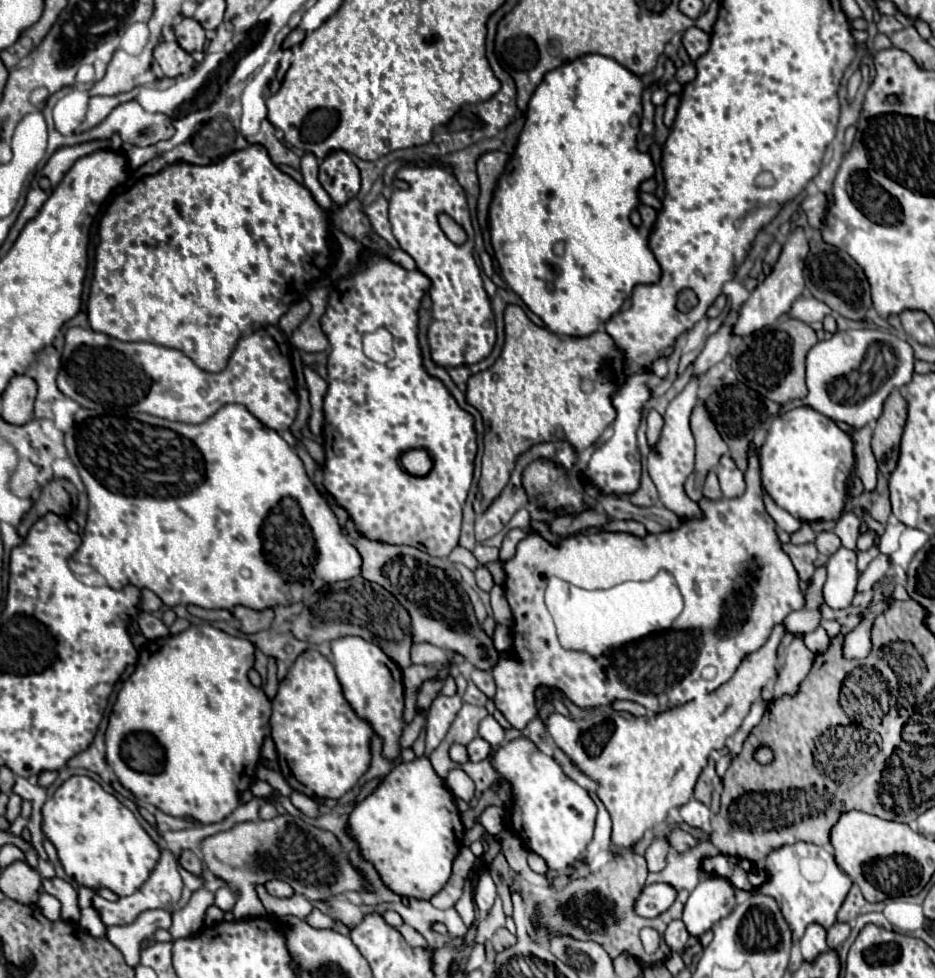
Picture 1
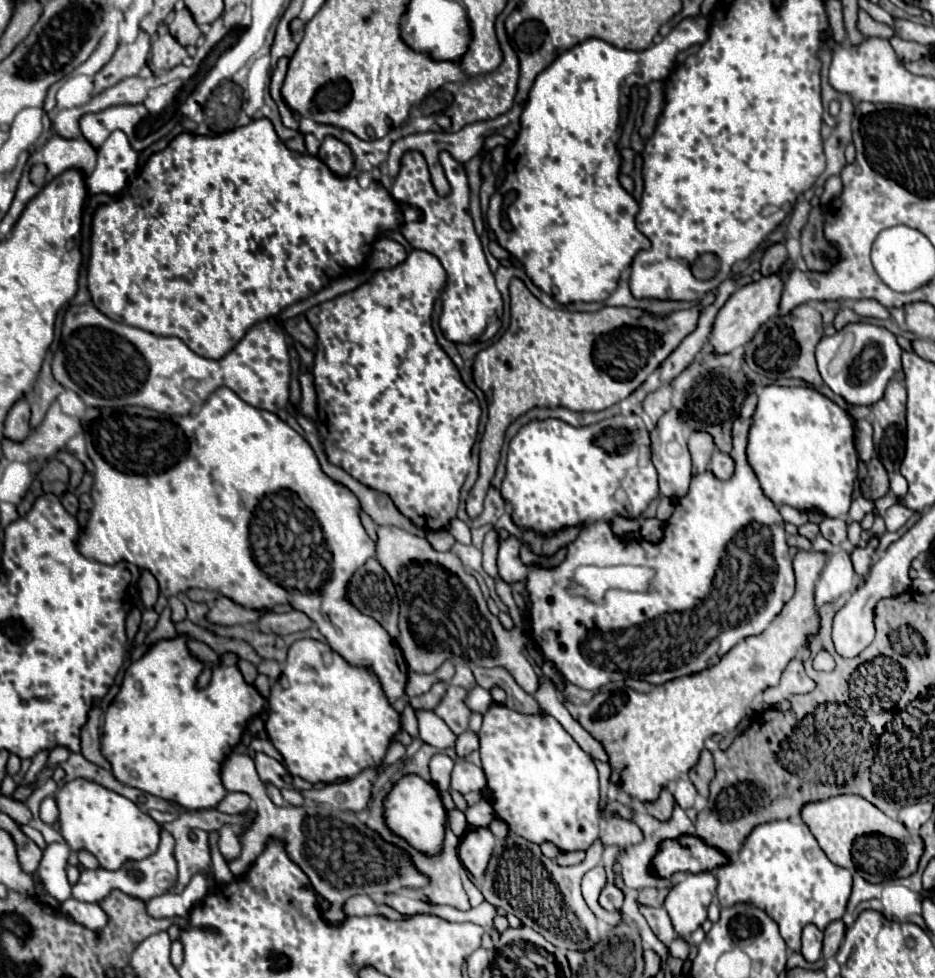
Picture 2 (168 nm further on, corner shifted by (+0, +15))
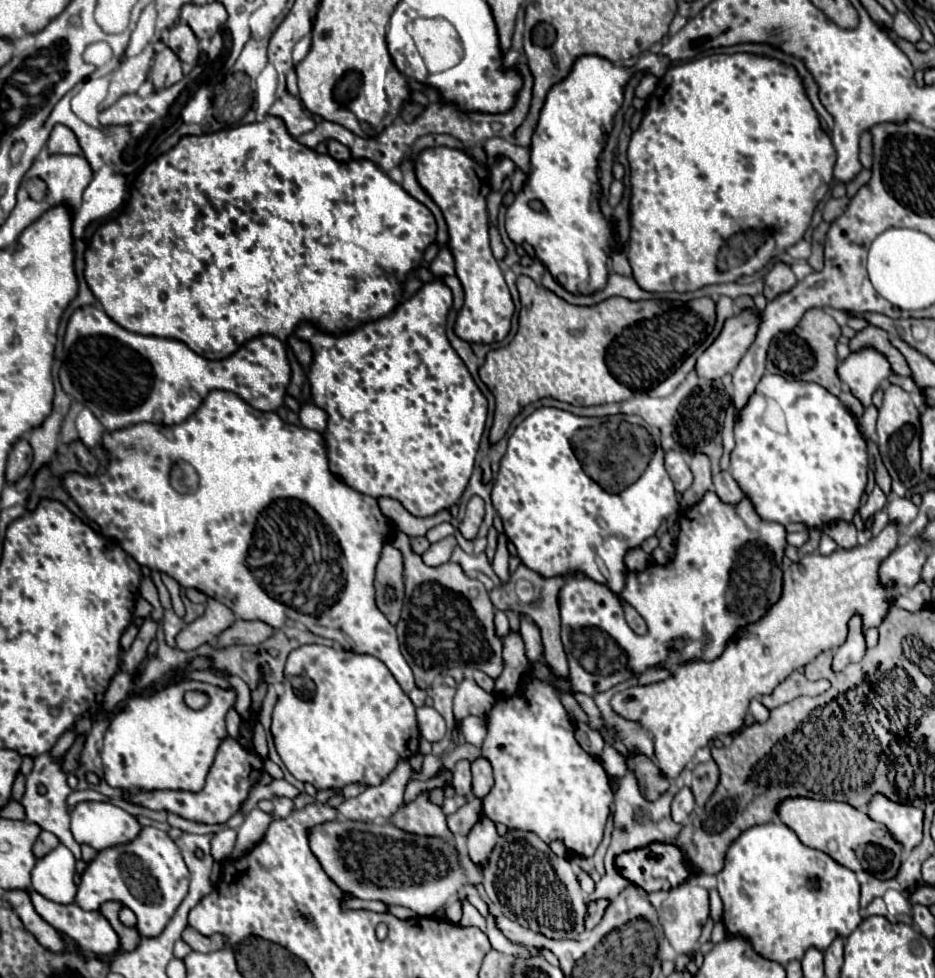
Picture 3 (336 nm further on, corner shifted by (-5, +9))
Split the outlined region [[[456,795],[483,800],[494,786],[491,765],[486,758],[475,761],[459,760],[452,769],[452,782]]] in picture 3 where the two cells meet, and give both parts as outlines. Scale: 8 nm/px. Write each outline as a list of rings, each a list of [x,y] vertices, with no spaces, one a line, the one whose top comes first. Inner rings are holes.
[[[480,757],[471,761],[472,797],[483,800],[494,786],[494,776],[491,765],[486,758]]]
[[[467,759],[459,760],[452,769],[452,782],[456,795],[472,798],[471,762]]]

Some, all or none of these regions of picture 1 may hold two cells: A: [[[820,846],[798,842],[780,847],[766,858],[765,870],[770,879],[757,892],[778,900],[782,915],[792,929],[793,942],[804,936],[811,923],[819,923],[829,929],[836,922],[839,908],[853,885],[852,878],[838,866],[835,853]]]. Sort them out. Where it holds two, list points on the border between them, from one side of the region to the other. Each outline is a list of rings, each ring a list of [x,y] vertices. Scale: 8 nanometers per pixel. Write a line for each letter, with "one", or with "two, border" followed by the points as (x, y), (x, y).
A: one

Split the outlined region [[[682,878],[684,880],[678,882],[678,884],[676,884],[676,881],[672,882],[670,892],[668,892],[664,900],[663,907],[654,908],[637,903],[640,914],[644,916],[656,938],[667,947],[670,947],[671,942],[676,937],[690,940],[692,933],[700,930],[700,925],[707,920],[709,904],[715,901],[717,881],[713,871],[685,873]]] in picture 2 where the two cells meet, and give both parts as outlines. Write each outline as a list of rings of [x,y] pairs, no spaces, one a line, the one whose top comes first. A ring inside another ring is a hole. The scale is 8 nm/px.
[[[713,871],[683,874],[682,882],[672,882],[664,900],[672,927],[677,937],[689,939],[707,920],[709,904],[715,901],[717,881]]]
[[[637,903],[637,906],[640,914],[644,916],[652,932],[656,935],[656,938],[658,938],[662,944],[670,947],[671,942],[676,939],[677,935],[675,935],[674,927],[672,927],[666,909],[664,907],[654,908],[651,906],[643,906],[643,904],[640,903]]]

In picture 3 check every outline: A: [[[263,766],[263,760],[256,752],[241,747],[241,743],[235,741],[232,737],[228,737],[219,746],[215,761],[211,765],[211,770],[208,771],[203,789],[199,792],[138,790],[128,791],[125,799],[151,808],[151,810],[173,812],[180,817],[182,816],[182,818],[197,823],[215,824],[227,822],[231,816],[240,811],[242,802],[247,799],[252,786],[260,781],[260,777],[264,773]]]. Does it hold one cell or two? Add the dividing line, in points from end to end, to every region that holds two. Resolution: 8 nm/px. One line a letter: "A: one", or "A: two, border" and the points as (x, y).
A: one

